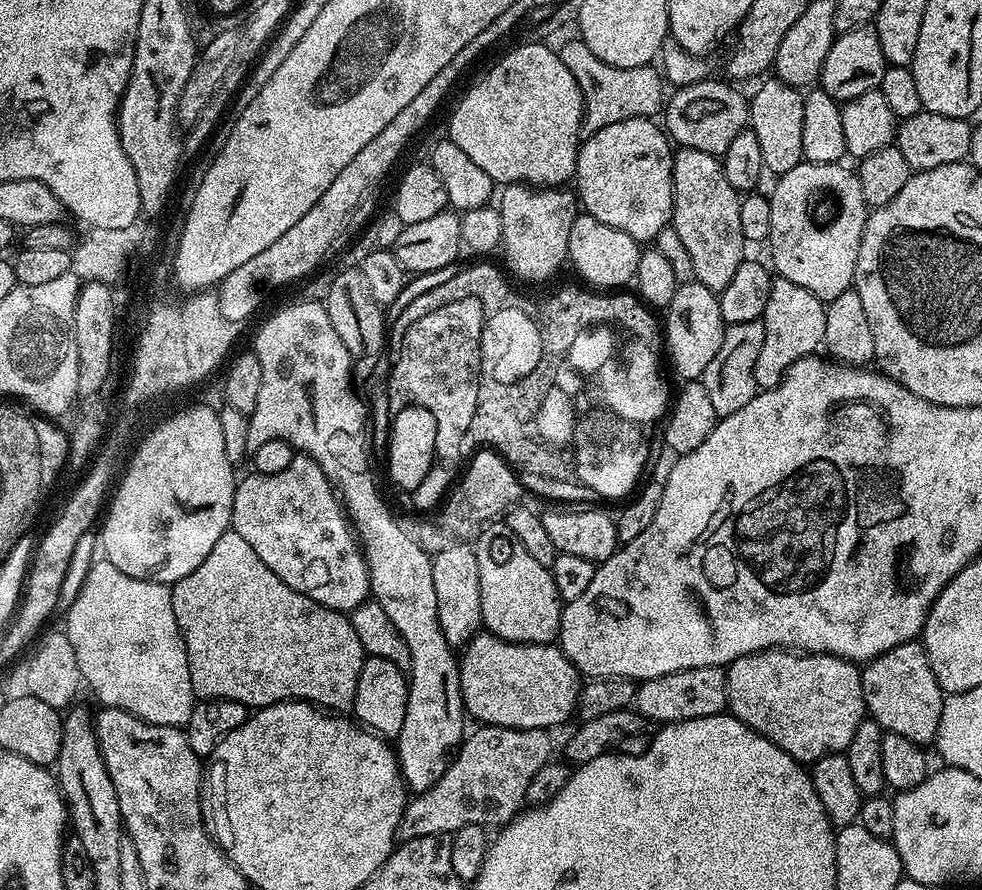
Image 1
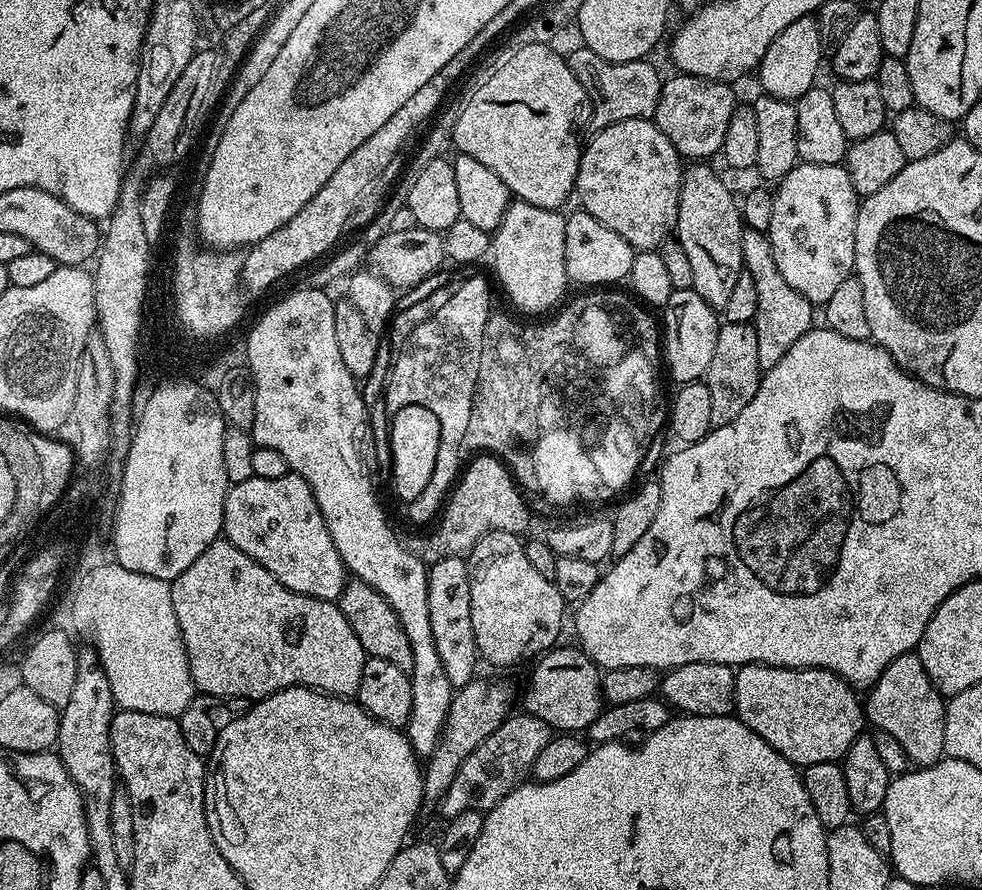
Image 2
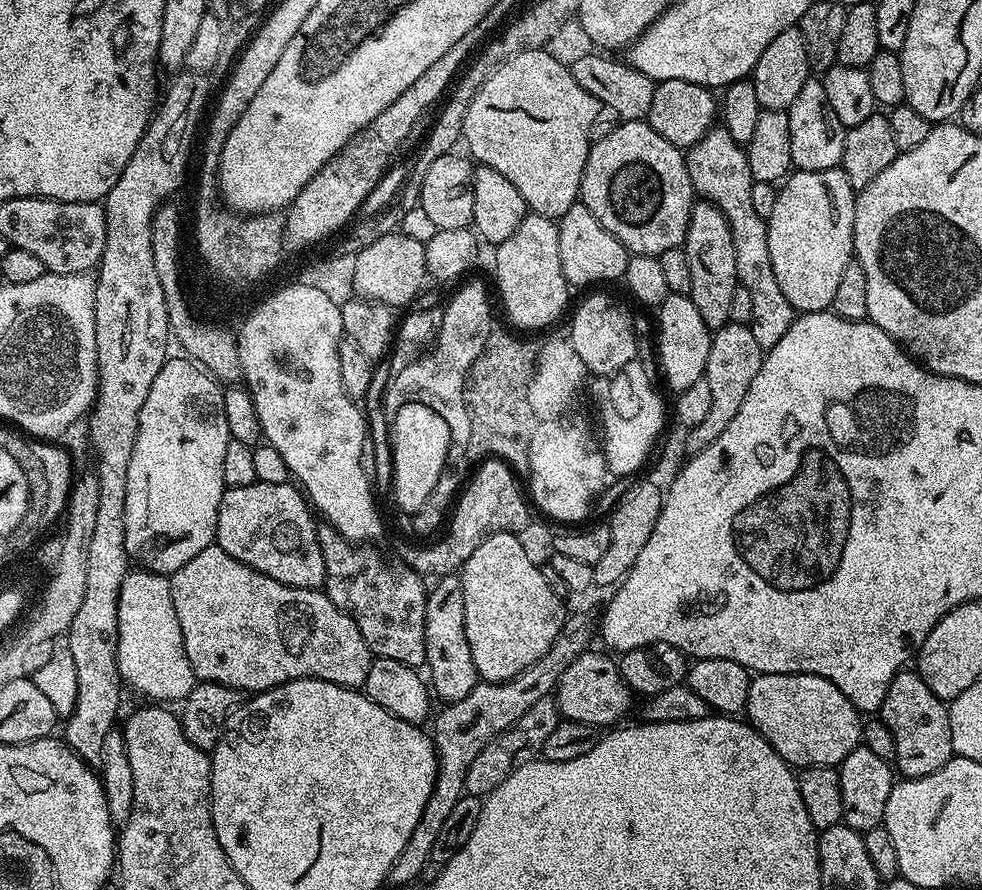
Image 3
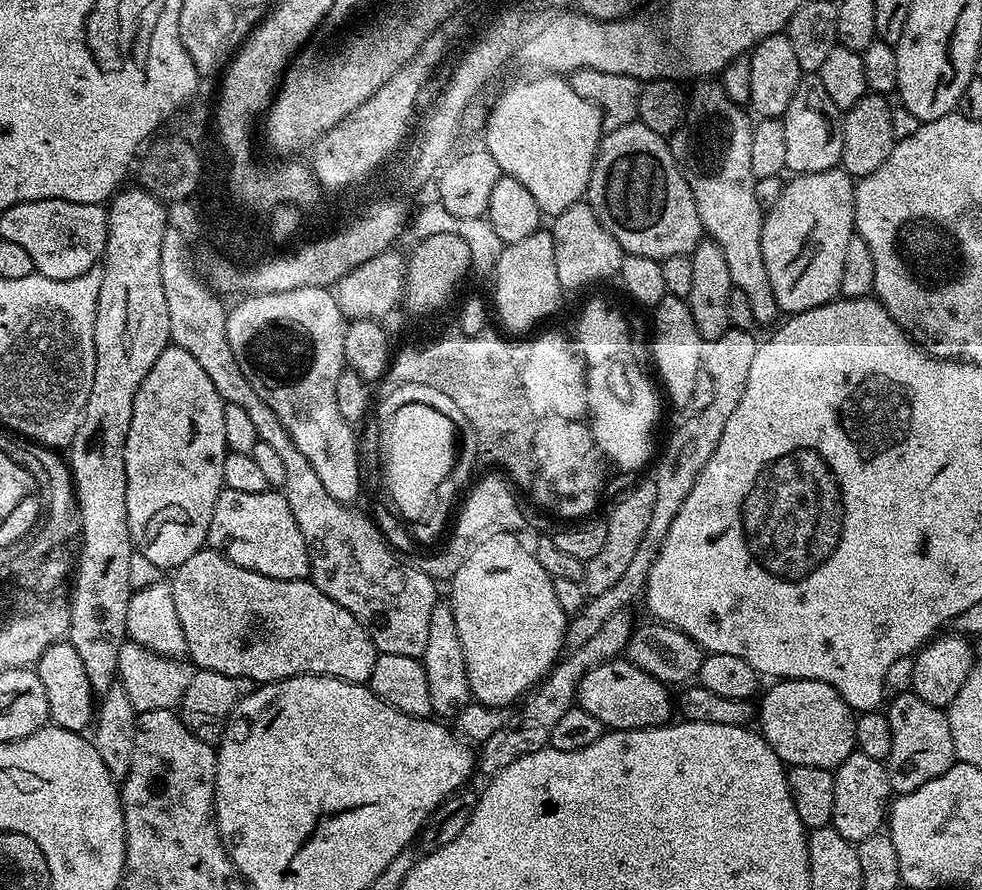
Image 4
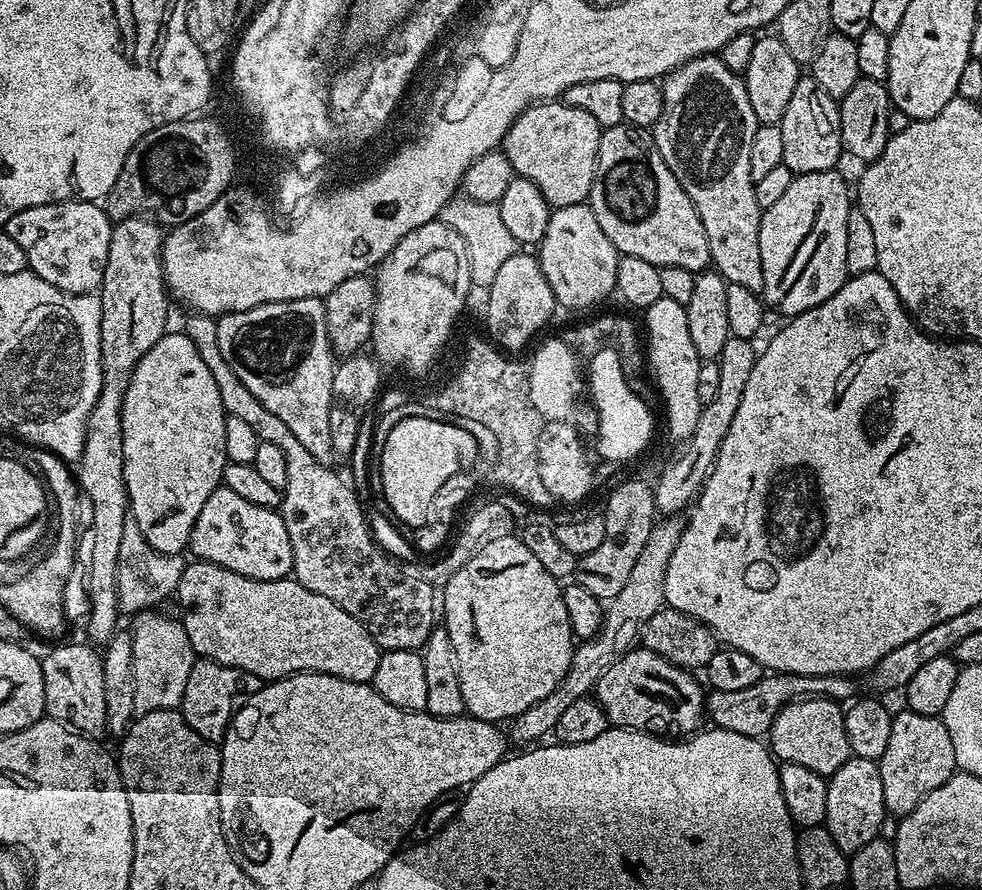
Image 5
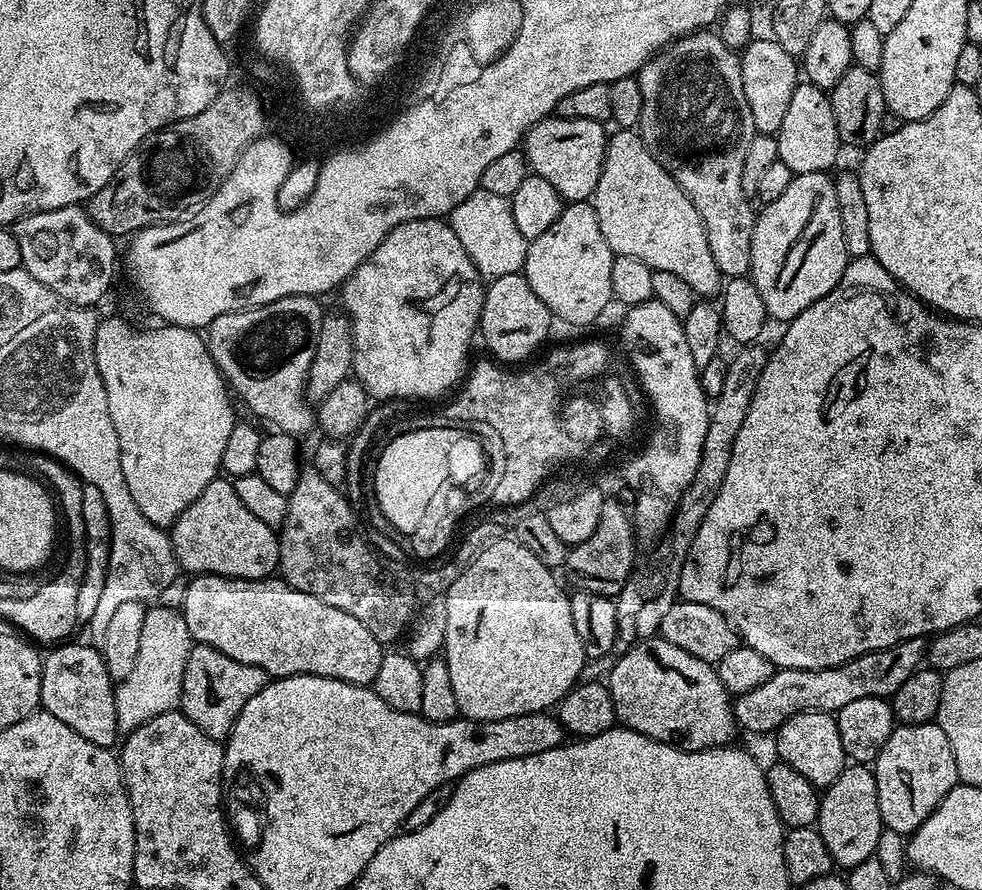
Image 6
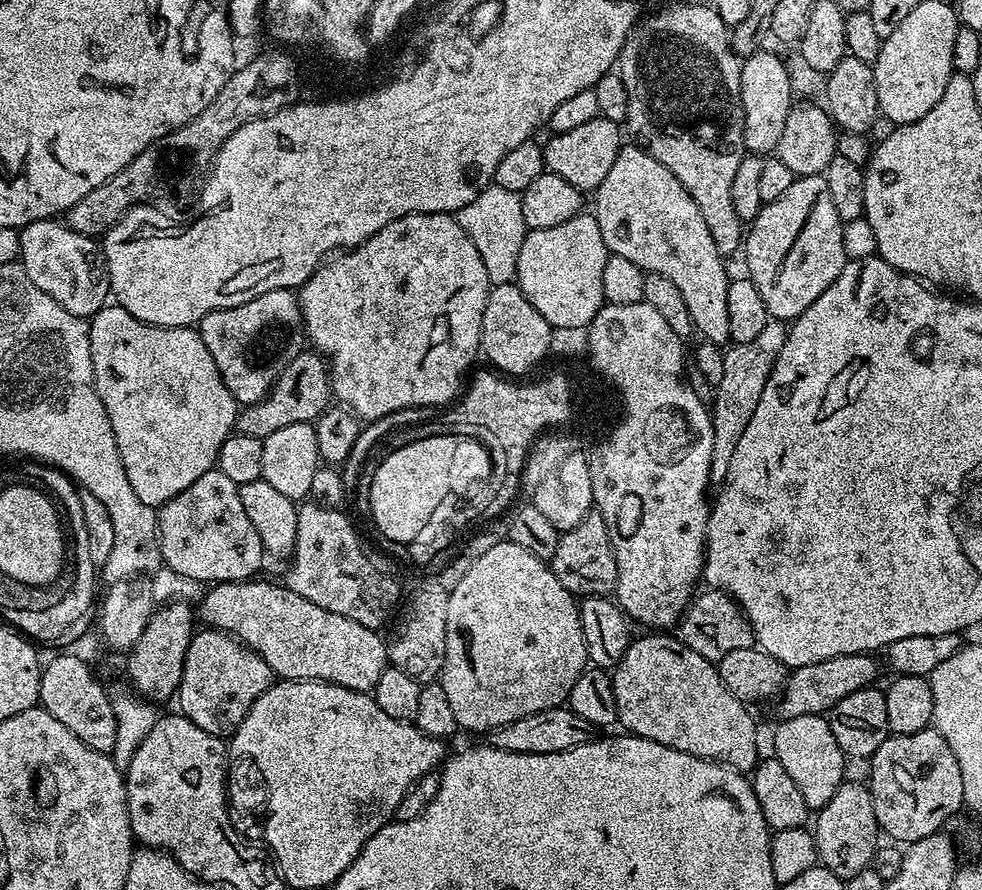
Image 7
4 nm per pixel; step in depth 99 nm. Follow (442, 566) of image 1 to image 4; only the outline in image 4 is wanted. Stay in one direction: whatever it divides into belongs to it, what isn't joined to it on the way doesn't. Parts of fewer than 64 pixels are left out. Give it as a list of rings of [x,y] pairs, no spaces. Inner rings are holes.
[[[437,602],[434,606],[434,614],[430,614],[430,631],[422,663],[426,670],[426,682],[430,686],[432,716],[444,722],[451,721],[459,716],[462,710],[466,710],[468,704],[473,703],[470,678],[466,674],[466,654],[462,650],[462,638],[458,638],[458,625],[454,622],[454,610],[451,603]]]

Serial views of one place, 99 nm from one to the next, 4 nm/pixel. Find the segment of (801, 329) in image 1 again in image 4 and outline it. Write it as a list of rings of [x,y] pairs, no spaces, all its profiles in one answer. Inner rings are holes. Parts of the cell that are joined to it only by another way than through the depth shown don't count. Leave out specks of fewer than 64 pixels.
[[[719,82],[697,84],[700,85],[690,92],[690,103],[686,108],[690,124],[692,120],[696,129],[693,132],[677,130],[672,133],[670,137],[672,157],[676,159],[681,174],[684,175],[690,186],[690,194],[696,203],[700,225],[704,227],[707,239],[718,245],[723,257],[726,258],[732,287],[742,290],[742,294],[746,294],[750,307],[754,309],[757,325],[772,323],[775,325],[776,316],[779,317],[781,311],[778,306],[778,298],[774,298],[774,290],[770,290],[770,277],[766,275],[766,262],[762,262],[762,226],[765,213],[754,194],[757,178],[750,170],[750,138],[752,137],[753,121],[748,120],[749,113],[728,97],[726,90]]]

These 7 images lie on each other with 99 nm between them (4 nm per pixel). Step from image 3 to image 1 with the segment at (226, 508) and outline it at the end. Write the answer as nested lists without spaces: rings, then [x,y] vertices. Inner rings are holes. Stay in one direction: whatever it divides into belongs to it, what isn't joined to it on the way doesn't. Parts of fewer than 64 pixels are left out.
[[[297,454],[282,470],[282,474],[251,474],[239,481],[234,494],[231,531],[242,534],[242,538],[298,594],[314,598],[335,612],[351,614],[358,605],[370,596],[368,563],[354,535],[354,529],[345,513],[343,503],[332,483],[307,454]]]

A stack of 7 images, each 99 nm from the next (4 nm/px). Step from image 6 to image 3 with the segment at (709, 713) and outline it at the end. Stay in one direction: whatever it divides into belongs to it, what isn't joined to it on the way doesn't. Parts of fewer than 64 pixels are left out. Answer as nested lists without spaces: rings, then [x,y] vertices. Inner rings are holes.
[[[596,651],[583,652],[581,656],[574,658],[574,662],[570,662],[570,666],[566,666],[566,670],[562,670],[562,678],[556,684],[554,699],[560,707],[561,717],[565,720],[612,726],[623,721],[620,719],[627,714],[634,693],[621,678],[617,661],[611,655],[603,656]]]

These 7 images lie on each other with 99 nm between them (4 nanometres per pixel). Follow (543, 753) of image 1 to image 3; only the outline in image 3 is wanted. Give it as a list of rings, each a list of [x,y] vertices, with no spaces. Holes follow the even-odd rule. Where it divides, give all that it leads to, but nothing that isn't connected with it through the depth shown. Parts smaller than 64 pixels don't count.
[[[552,696],[542,698],[542,702],[534,702],[534,706],[530,706],[530,710],[526,710],[526,714],[522,714],[522,718],[514,722],[514,726],[510,726],[505,732],[495,736],[480,751],[478,758],[470,762],[464,783],[467,795],[483,798],[493,792],[514,771],[517,764],[521,763],[522,758],[535,753],[532,752],[535,748],[536,751],[543,749],[546,738],[550,738],[554,726],[558,726],[561,719],[560,707]]]

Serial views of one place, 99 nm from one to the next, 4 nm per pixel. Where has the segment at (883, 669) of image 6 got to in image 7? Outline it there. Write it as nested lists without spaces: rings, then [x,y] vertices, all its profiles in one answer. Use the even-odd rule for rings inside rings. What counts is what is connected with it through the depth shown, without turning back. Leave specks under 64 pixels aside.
[[[838,654],[834,658],[826,658],[826,662],[810,662],[810,666],[798,666],[788,673],[788,681],[784,683],[784,691],[775,701],[777,721],[790,718],[802,718],[802,714],[822,716],[831,712],[842,698],[854,694],[854,690],[873,687],[880,676],[880,668],[876,665],[877,657],[872,654]]]

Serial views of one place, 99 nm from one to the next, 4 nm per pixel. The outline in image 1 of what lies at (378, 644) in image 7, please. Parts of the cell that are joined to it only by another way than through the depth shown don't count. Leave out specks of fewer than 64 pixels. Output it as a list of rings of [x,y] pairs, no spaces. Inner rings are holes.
[[[226,531],[218,542],[214,542],[214,550],[206,554],[206,562],[198,566],[186,578],[182,578],[176,584],[171,585],[174,617],[178,622],[178,630],[184,639],[184,649],[188,659],[188,669],[190,670],[190,682],[192,683],[193,697],[200,700],[233,700],[242,702],[250,710],[265,708],[271,704],[277,704],[283,700],[307,700],[310,704],[315,704],[321,710],[327,710],[332,714],[348,714],[352,712],[352,703],[358,690],[358,674],[362,674],[362,666],[366,659],[366,653],[362,642],[358,642],[358,634],[354,634],[354,626],[351,619],[345,613],[335,612],[333,608],[322,606],[314,602],[314,598],[306,598],[302,594],[295,592],[254,550],[244,541],[242,534],[234,531]]]

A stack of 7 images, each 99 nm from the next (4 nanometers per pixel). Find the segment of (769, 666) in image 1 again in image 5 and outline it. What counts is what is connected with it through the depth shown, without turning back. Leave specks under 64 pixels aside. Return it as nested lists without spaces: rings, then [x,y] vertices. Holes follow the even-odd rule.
[[[814,696],[795,700],[774,718],[772,729],[767,734],[770,751],[777,761],[785,764],[806,766],[825,778],[832,776],[849,758],[848,739],[844,725],[845,709],[835,700]]]

